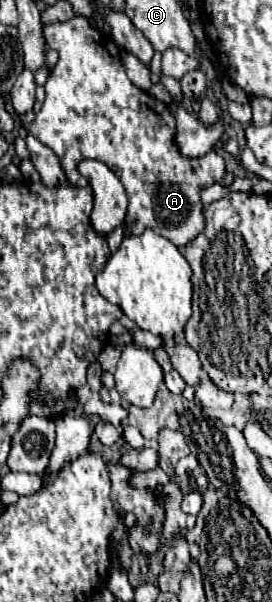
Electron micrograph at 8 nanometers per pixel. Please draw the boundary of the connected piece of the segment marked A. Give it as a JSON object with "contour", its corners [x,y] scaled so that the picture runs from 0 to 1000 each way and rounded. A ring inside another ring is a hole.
{"contour":[[[276,27],[250,37],[162,42],[158,56],[173,76],[217,86],[217,100],[165,140],[165,169],[151,183],[129,189],[129,199],[114,203],[107,219],[217,259],[232,286],[268,309],[320,309],[320,299],[283,286],[283,272],[298,272],[298,266],[313,262],[364,266],[393,272],[408,282],[423,282],[423,289],[452,302],[474,326],[460,379],[482,389],[518,389],[533,379],[555,379],[577,389],[629,399],[643,409],[673,412],[754,375],[732,319],[827,292],[820,262],[790,249],[717,266],[695,266],[651,256],[636,243],[643,199],[614,173],[577,169],[555,156],[518,153],[474,136],[430,73],[415,90],[393,76],[379,53],[335,47],[305,27]]]}

